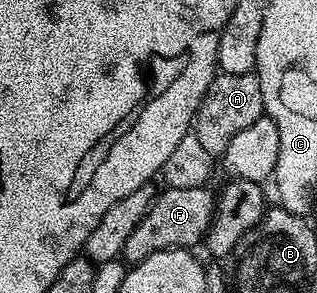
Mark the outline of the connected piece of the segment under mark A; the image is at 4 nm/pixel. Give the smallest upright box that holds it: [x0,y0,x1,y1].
[194,71,264,157]

